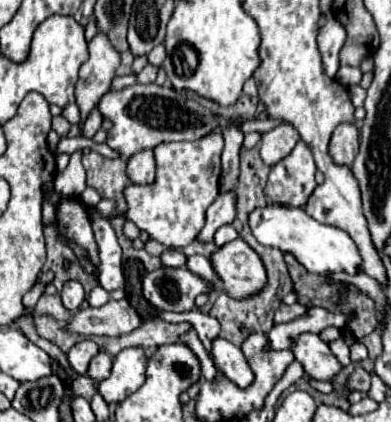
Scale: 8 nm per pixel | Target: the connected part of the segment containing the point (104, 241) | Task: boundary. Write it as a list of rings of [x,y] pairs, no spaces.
[[[96,209],[88,211],[90,215],[90,223],[94,229],[94,239],[98,245],[98,279],[100,285],[106,291],[114,291],[118,287],[124,287],[124,277],[122,277],[122,269],[120,269],[120,257],[122,257],[122,249],[118,245],[116,233],[110,225],[110,221],[100,215]]]

